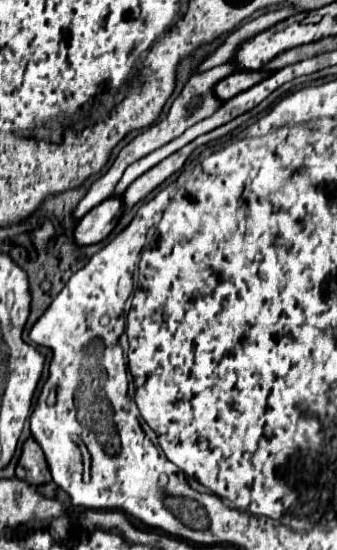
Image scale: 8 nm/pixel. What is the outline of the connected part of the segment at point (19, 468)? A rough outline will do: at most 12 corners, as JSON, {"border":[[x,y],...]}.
{"border":[[32,437],[22,445],[16,477],[30,485],[52,479],[44,453]]}

